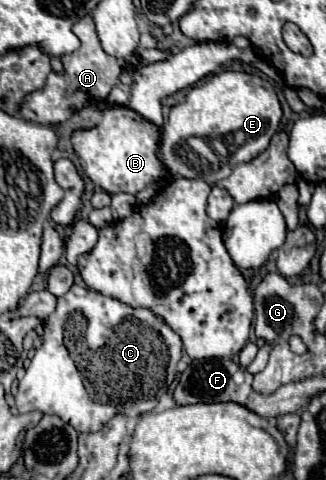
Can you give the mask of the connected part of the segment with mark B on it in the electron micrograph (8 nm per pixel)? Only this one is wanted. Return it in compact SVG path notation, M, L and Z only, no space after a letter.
M106 105L102 109L102 121L92 129L74 129L72 147L82 161L84 173L108 193L138 193L146 185L154 183L162 175L162 163L158 159L160 129L148 123L142 115L124 105Z

